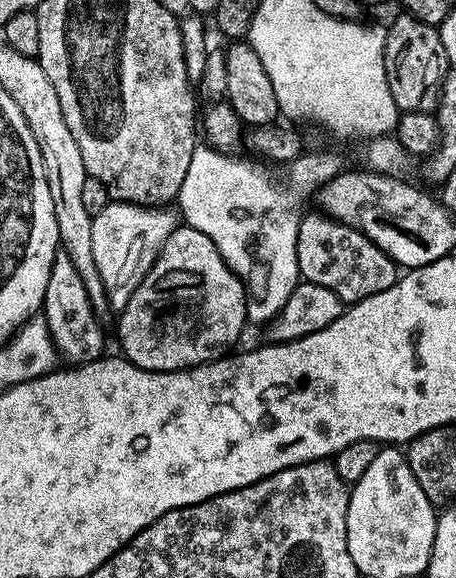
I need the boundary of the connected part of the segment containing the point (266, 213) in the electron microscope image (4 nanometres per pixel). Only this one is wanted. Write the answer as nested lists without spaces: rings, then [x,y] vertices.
[[[209,145],[195,146],[192,161],[188,165],[188,174],[184,177],[184,185],[180,185],[176,207],[185,226],[200,229],[200,233],[204,233],[204,237],[208,237],[212,245],[216,245],[220,257],[224,257],[224,261],[242,282],[246,289],[247,320],[251,324],[265,324],[278,315],[280,309],[284,309],[284,301],[292,297],[294,288],[300,282],[296,261],[296,237],[304,211],[303,208],[298,208],[298,195],[293,191],[293,187],[300,186],[302,179],[338,175],[345,170],[346,163],[340,154],[332,151],[312,154],[304,151],[300,158],[285,164],[284,173],[278,176],[269,175],[268,172],[261,171],[242,159],[233,159],[232,156],[233,154],[223,153]]]

